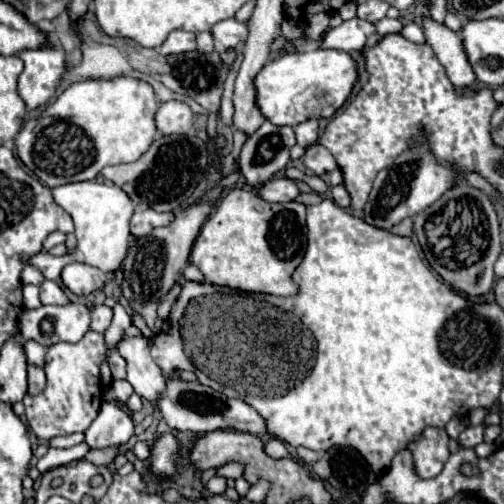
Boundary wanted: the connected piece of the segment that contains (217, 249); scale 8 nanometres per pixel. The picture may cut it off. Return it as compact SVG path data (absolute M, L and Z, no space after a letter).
M232 188L222 196L216 212L204 222L192 246L190 262L210 284L246 292L292 296L298 288L290 276L304 258L306 232L304 204L268 204L256 198L248 188Z

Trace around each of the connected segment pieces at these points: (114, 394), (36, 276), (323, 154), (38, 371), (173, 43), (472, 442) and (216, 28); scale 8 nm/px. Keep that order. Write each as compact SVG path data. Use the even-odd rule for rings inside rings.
M114 380L112 388L108 388L108 392L104 392L104 398L126 402L132 394L134 394L134 388L132 388L132 384L128 380Z
M26 266L24 272L22 272L22 282L24 284L36 284L36 286L40 286L44 282L44 276L42 276L42 272L38 268Z
M312 144L306 148L306 154L302 156L302 164L314 172L316 176L322 176L322 174L328 174L332 170L338 168L334 156L320 144Z
M28 364L28 394L38 396L46 388L46 374L42 368Z
M174 30L168 34L166 42L158 46L158 52L168 56L168 54L180 54L180 52L190 52L196 50L196 34L186 32L186 30Z
M486 424L468 426L468 428L460 434L460 438L458 438L460 446L462 446L462 448L474 448L476 444L480 444L480 442L482 442L482 436L484 436L484 428L486 428Z
M228 18L212 26L212 36L220 46L236 48L238 44L244 44L248 38L248 24L238 22L236 18Z

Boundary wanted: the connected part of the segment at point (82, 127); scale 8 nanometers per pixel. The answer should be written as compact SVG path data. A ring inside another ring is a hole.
M120 76L114 80L74 82L52 104L48 104L48 108L38 118L28 120L18 132L18 158L30 172L38 176L42 184L50 188L70 182L94 180L104 166L136 162L148 150L148 146L156 138L156 108L158 100L152 86L130 76Z

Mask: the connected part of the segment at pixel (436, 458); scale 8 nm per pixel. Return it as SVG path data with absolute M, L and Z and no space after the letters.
M428 426L422 430L420 438L410 442L406 448L412 452L414 458L414 472L428 480L434 478L442 472L444 460L448 460L450 450L448 450L448 434L444 428Z

